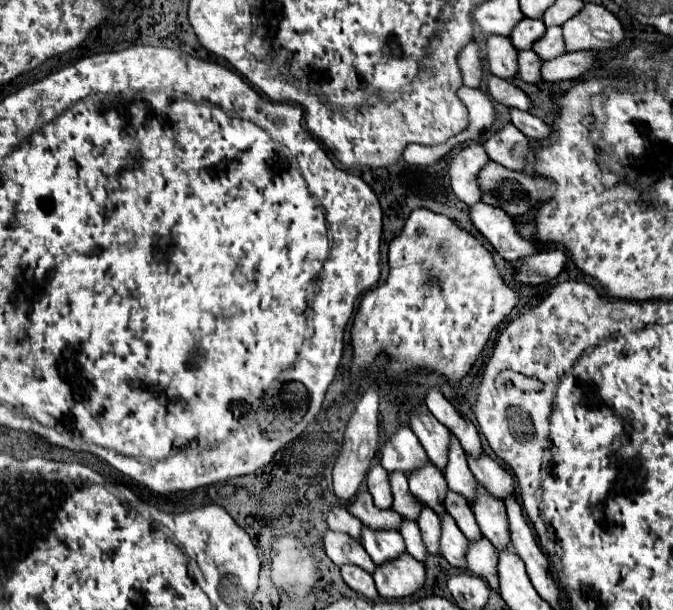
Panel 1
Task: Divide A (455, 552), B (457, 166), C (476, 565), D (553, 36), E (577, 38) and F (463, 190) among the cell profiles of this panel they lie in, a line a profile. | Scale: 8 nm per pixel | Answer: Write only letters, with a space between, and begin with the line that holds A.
A
B F
C
D
E

